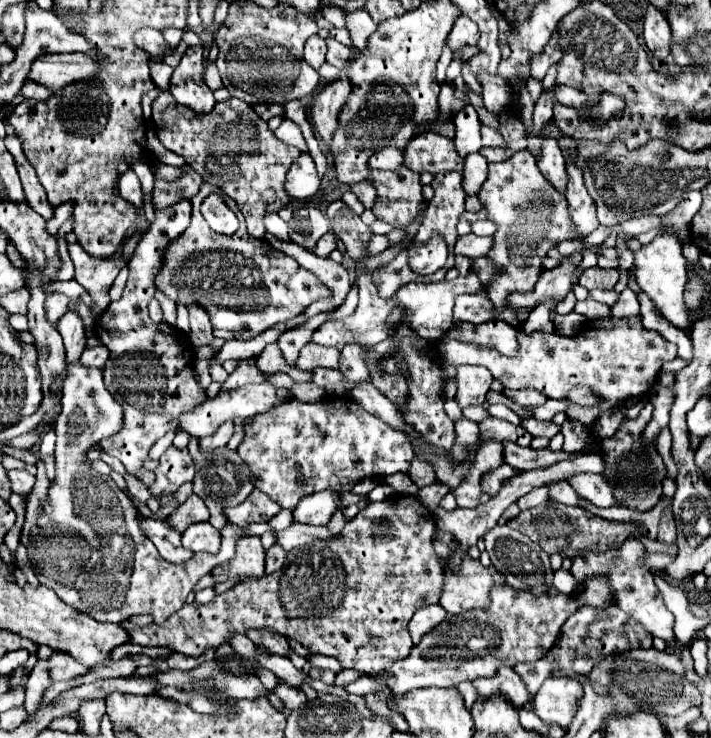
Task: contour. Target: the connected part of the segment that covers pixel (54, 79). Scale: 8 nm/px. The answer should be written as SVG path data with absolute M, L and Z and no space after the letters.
M46 53L32 63L26 79L58 93L76 81L88 79L96 71L98 63L84 53Z

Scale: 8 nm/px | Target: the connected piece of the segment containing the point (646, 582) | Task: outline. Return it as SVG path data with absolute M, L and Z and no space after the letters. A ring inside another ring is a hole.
M628 539L624 545L620 545L618 549L610 549L606 553L588 553L580 559L574 559L572 563L572 575L582 583L590 577L602 577L606 575L610 579L612 585L612 595L618 607L622 607L622 611L626 611L632 619L636 619L638 623L644 625L646 631L650 631L654 637L664 639L668 645L676 643L676 635L674 635L674 615L666 609L662 595L654 583L654 575L650 571L644 571L638 563L644 557L644 545L636 539Z

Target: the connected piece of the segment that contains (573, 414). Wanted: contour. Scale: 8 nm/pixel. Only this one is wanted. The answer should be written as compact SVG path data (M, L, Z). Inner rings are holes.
M638 317L614 323L594 321L576 337L565 337L558 333L526 335L524 331L518 331L518 353L514 357L504 357L492 347L478 347L474 343L462 343L454 339L444 339L438 347L440 365L484 365L494 379L502 381L506 389L534 387L546 391L546 395L552 399L566 399L574 385L596 387L606 397L600 407L570 407L566 411L568 419L578 419L584 425L592 425L600 411L612 409L618 401L648 393L662 365L672 359L676 359L676 345L668 343L660 333L646 329Z

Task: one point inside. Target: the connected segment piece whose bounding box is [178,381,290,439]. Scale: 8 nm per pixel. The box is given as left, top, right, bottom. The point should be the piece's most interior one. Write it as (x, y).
(247, 401)

